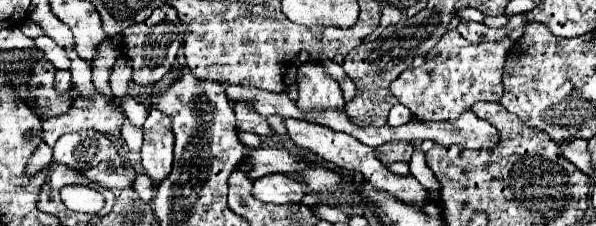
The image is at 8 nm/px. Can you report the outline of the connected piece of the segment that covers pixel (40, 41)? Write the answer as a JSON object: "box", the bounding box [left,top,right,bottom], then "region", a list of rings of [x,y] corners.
{"box":[35,35,69,69],"region":[[[47,35],[37,37],[35,39],[37,47],[43,51],[43,55],[47,57],[47,61],[51,61],[55,65],[55,69],[67,69],[69,67],[69,57],[65,51],[59,49],[59,45],[55,45]]]}

